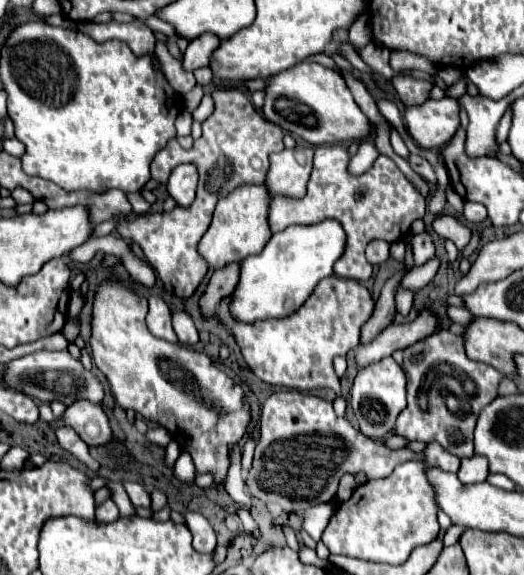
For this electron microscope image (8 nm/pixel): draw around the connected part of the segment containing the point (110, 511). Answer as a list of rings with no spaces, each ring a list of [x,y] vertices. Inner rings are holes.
[[[106,499],[104,503],[100,503],[96,507],[96,519],[98,521],[114,521],[116,515],[120,515],[120,513],[118,513],[118,507],[112,499]]]

